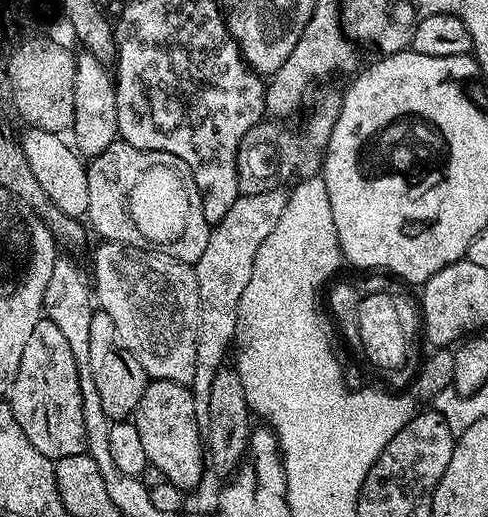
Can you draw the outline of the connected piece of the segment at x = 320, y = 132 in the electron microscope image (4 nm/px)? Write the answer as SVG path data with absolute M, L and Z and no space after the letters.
M336 92L331 98L331 106L319 106L308 116L304 130L290 130L287 124L279 120L261 120L249 128L249 132L241 136L241 144L237 148L239 193L256 194L277 190L292 179L316 177L320 173L329 136L333 132L333 124L337 122L342 103L342 93Z

